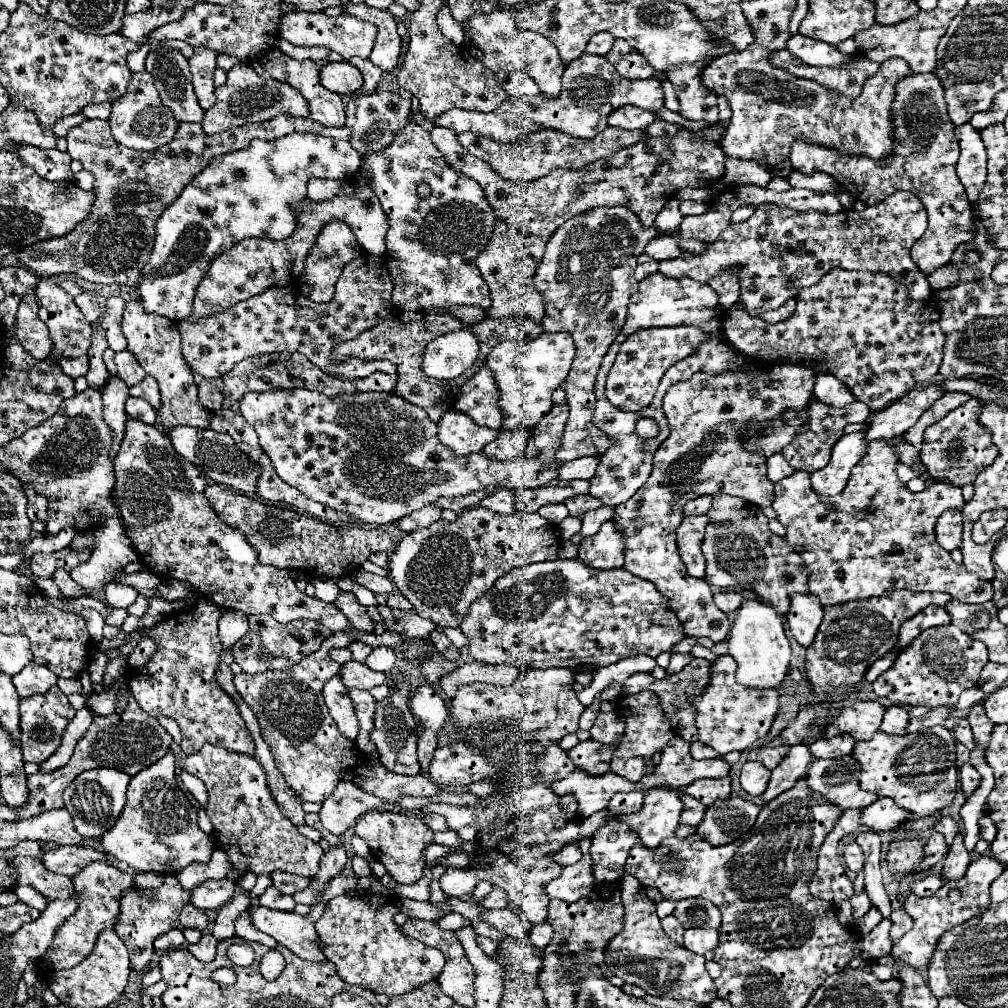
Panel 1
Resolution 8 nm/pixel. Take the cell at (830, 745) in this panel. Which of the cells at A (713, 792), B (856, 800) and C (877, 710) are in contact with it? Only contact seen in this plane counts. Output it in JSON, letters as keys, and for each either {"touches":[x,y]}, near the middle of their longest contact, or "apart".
{"A":"apart","B":{"touches":[831,758]},"C":{"touches":[838,735]}}

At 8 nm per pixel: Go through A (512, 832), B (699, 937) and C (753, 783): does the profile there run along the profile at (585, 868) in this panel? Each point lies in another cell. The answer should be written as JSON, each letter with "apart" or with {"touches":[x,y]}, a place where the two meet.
{"A":{"touches":[551,881]},"B":"apart","C":"apart"}

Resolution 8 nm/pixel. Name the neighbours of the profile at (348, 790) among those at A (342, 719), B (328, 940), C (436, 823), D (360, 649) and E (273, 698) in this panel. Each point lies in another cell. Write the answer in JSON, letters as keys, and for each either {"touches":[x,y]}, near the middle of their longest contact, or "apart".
{"A":"apart","B":"apart","C":"apart","D":"apart","E":{"touches":[331,793]}}

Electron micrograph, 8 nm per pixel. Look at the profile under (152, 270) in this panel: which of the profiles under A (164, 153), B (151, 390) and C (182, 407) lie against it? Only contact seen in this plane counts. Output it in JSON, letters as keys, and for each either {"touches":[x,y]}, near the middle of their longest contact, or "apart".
{"A":{"touches":[209,162]},"B":"apart","C":{"touches":[156,313]}}

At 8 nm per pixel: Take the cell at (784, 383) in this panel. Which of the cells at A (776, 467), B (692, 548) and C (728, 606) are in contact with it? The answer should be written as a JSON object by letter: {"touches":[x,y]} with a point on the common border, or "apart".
{"A":{"touches":[767,472]},"B":{"touches":[680,557]},"C":{"touches":[718,607]}}

